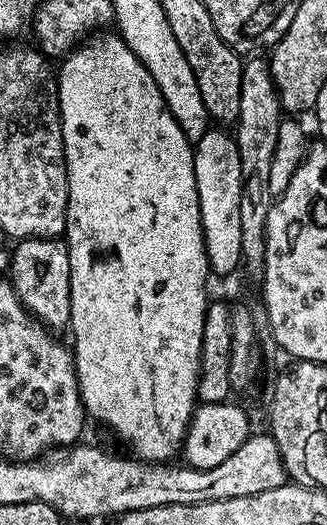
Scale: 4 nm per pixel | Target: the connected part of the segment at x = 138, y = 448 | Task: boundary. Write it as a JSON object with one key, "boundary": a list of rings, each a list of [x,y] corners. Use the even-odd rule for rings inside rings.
{"boundary":[[[95,35],[74,51],[66,54],[64,63],[57,69],[59,83],[59,114],[63,124],[63,150],[67,164],[67,228],[65,240],[71,268],[71,324],[69,333],[75,336],[73,356],[79,394],[88,418],[96,417],[108,425],[129,448],[134,456],[146,463],[167,463],[178,458],[187,438],[191,417],[197,408],[199,396],[199,368],[201,367],[201,341],[205,331],[207,297],[207,248],[201,227],[201,207],[197,199],[195,178],[195,151],[192,142],[181,131],[177,119],[163,103],[163,96],[147,68],[137,59],[123,38],[118,35]]]}

